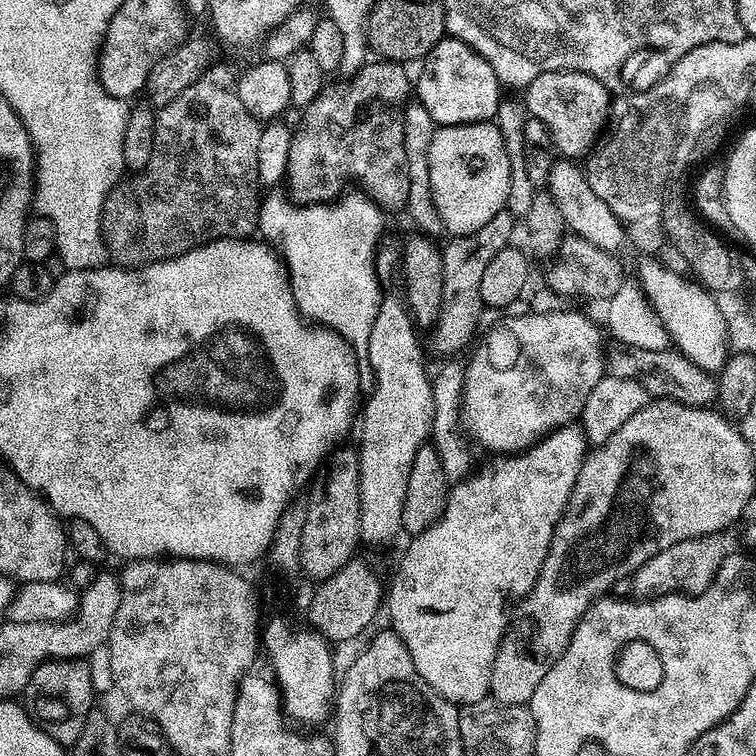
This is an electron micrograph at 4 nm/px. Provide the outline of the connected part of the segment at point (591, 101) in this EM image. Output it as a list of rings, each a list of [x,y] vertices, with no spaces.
[[[584,72],[538,74],[538,78],[523,89],[522,95],[529,117],[546,126],[555,151],[564,158],[587,157],[610,120],[610,89],[598,78]]]

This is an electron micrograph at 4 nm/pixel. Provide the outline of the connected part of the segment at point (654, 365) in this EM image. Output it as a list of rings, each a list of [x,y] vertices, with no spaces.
[[[619,342],[610,344],[609,348],[608,345],[606,348],[606,364],[611,375],[638,381],[652,398],[667,398],[697,406],[711,405],[717,399],[717,377],[690,362],[690,358],[686,358],[679,350],[673,350],[671,347],[646,350]]]

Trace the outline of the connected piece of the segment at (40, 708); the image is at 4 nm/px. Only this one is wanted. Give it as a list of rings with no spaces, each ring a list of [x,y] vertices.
[[[48,660],[34,670],[30,682],[24,687],[22,704],[28,717],[43,732],[50,734],[54,742],[71,746],[78,742],[88,721],[88,714],[93,711],[92,698],[94,691],[90,670],[84,660]]]

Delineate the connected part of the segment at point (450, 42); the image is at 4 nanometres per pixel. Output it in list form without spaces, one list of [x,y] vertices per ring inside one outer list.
[[[445,38],[438,42],[438,46],[434,46],[434,50],[430,50],[426,59],[423,61],[424,69],[420,72],[420,81],[415,81],[414,92],[418,95],[418,102],[422,106],[426,106],[426,110],[430,110],[430,118],[434,118],[437,126],[446,124],[478,124],[481,122],[495,121],[496,111],[502,103],[502,85],[498,77],[494,74],[494,70],[490,66],[490,62],[486,62],[486,58],[479,56],[473,48],[466,46],[460,40]]]

